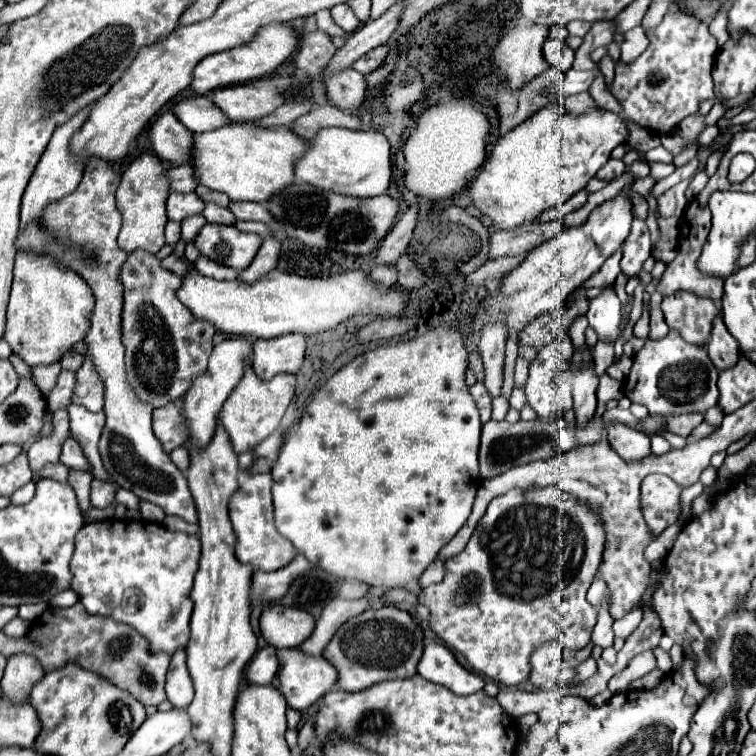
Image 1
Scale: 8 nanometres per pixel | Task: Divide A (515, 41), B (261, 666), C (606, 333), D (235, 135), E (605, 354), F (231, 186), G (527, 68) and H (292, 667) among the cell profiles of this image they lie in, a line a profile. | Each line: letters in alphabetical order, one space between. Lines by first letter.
A G
B
C
D F
E
H

